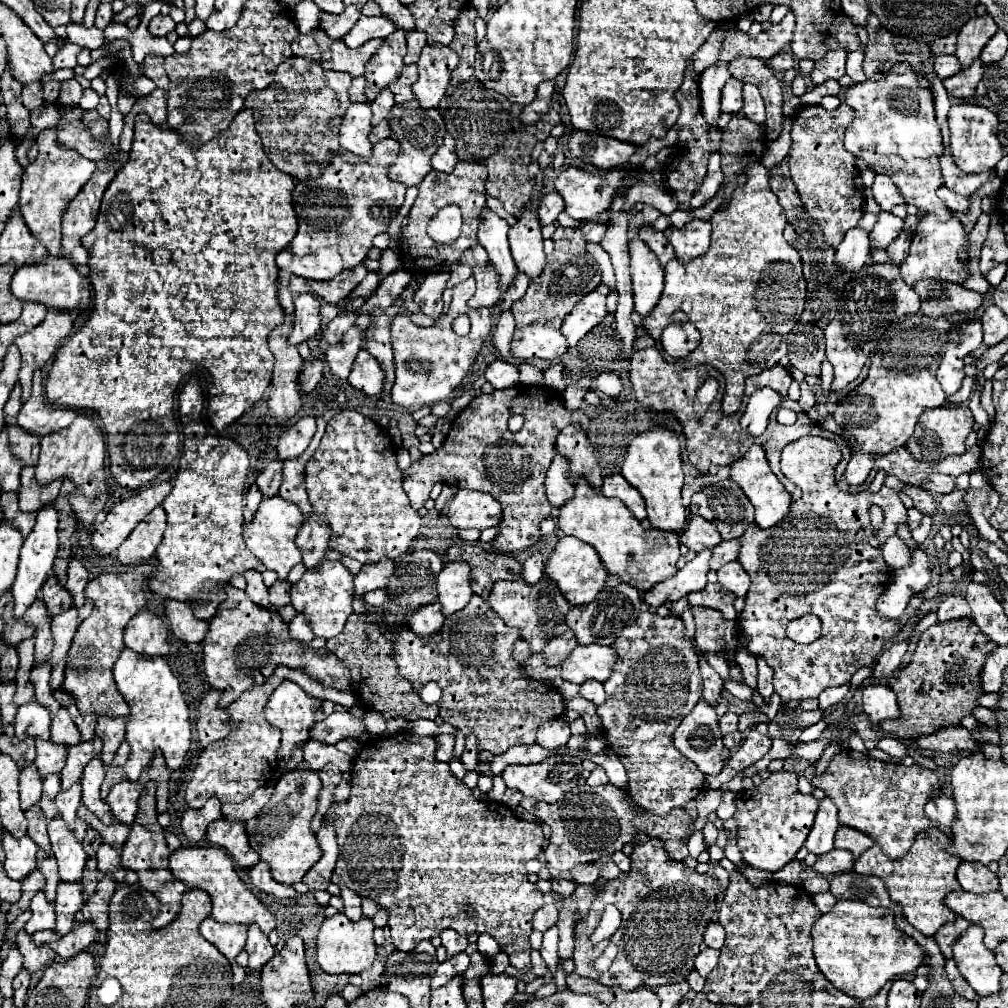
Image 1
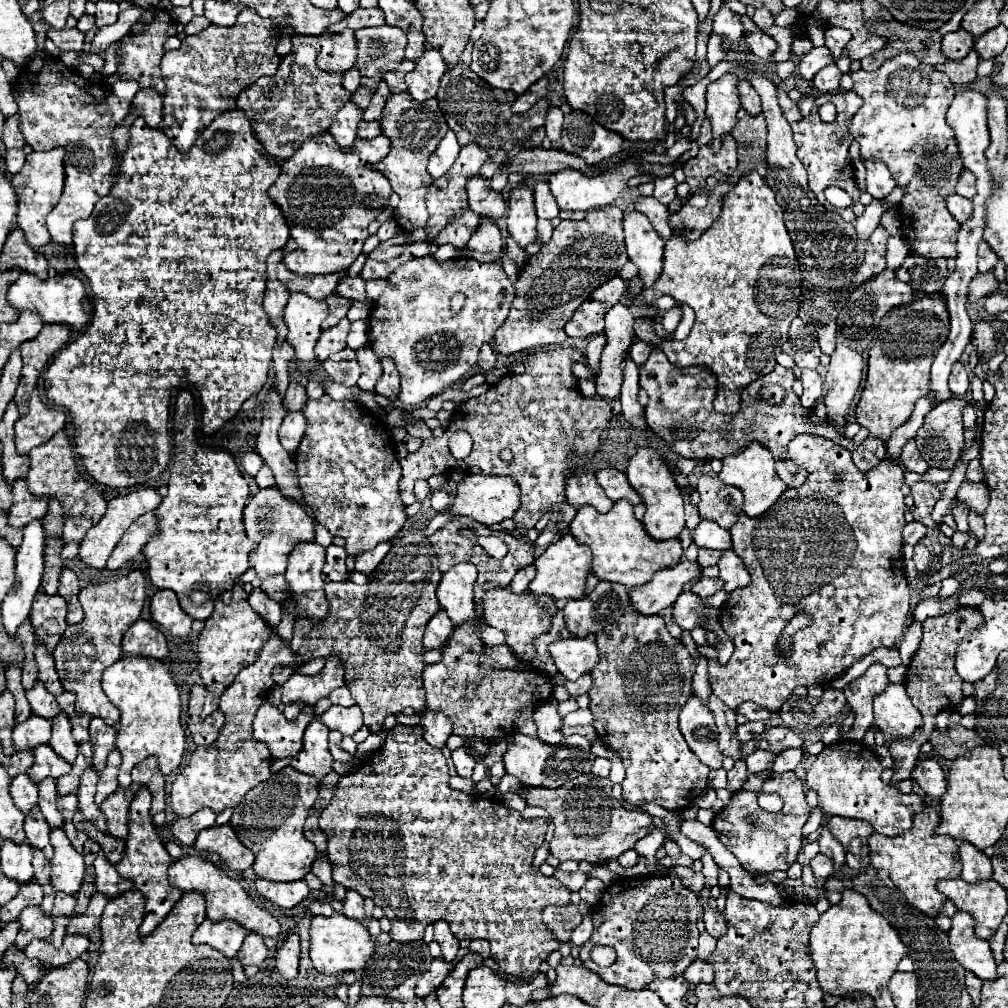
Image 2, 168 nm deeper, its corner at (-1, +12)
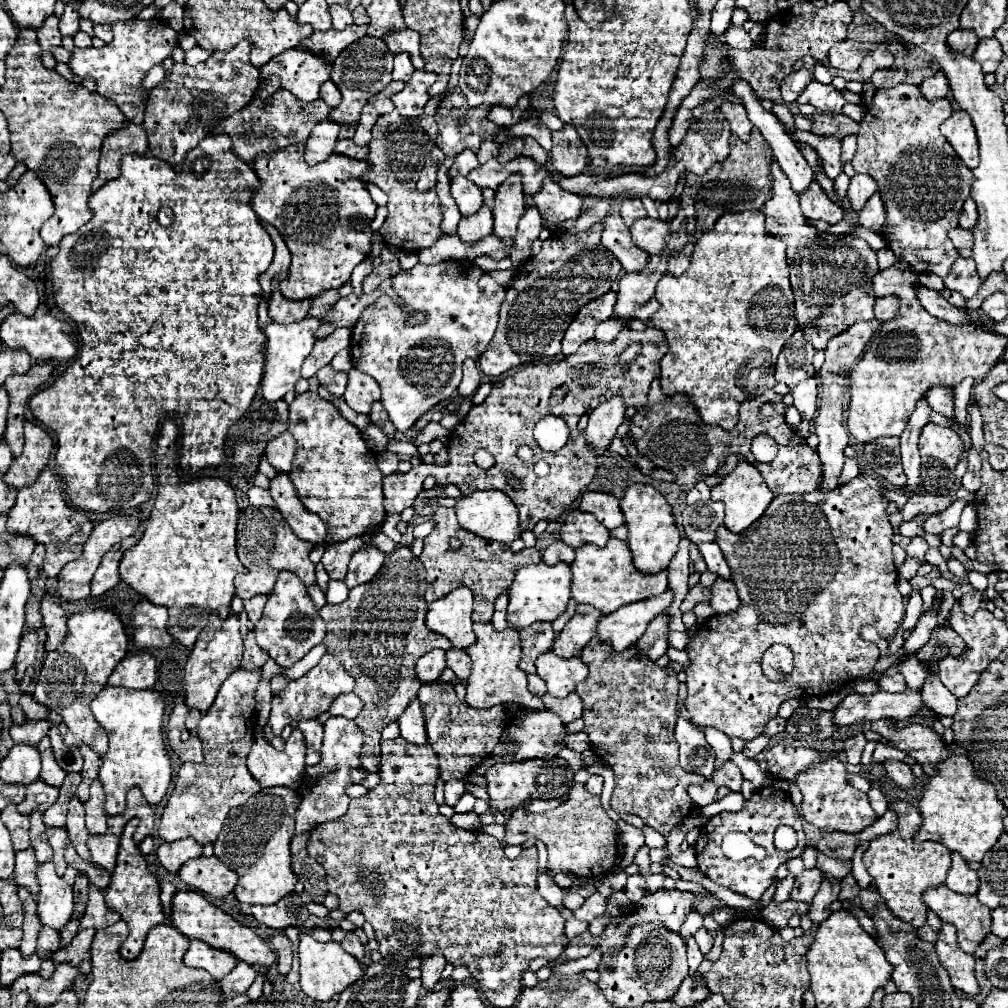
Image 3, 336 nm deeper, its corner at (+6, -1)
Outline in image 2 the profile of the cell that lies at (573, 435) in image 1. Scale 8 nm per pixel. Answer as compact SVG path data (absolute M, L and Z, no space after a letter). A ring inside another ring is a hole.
M577 471L577 473L567 475L565 497L575 509L583 505L591 505L599 513L607 513L613 507L611 499L607 499L605 491L599 487L595 479L595 473L591 471Z

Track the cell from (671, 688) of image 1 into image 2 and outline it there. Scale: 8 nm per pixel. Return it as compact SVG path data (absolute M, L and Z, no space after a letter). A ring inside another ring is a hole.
M629 611L615 623L599 629L595 637L599 647L599 663L595 665L595 671L589 671L593 677L593 687L587 693L589 709L595 715L593 727L599 741L605 747L617 751L627 769L627 775L621 783L623 799L629 805L635 805L643 799L653 801L669 811L681 811L689 807L707 789L707 775L711 771L691 753L679 731L679 711L683 709L683 703L687 703L687 699L693 695L691 677L697 667L695 659L689 655L681 641L669 635L665 621L659 615L645 617Z

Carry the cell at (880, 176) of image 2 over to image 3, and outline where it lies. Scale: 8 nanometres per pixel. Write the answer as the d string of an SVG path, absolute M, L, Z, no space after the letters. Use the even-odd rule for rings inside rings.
M856 174L852 180L850 180L850 188L848 188L848 196L852 200L852 208L856 212L860 212L866 202L868 202L868 196L876 194L878 192L878 184L872 176L868 174Z

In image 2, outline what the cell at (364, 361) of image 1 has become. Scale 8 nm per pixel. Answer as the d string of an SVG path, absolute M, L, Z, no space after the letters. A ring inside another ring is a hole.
M369 345L357 349L357 361L359 361L359 365L361 365L361 377L359 377L359 381L357 381L359 389L363 389L363 391L373 391L377 379L383 375L381 361L375 357L375 353L373 353L373 349L371 349Z

